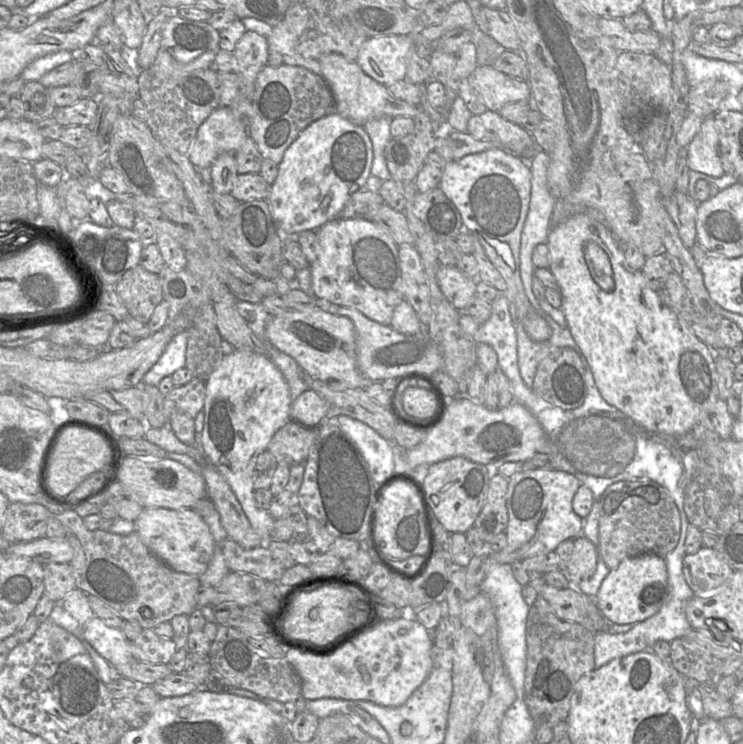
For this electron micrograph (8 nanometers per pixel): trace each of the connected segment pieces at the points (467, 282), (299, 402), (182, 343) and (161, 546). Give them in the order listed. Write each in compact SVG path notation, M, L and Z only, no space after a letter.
M439 265L436 277L441 291L458 310L464 310L476 295L477 280L467 276L456 266Z
M308 389L296 398L291 406L291 419L300 425L317 428L326 421L328 404L316 391Z
M189 331L179 332L167 345L159 360L145 374L141 385L158 386L160 381L171 376L186 364L186 348Z
M144 508L134 521L135 532L149 550L173 570L202 575L209 566L216 544L204 519L192 508Z

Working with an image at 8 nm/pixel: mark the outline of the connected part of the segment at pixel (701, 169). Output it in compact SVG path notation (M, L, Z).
M713 117L703 120L699 132L685 148L685 158L690 171L714 178L726 174L721 163L719 135Z

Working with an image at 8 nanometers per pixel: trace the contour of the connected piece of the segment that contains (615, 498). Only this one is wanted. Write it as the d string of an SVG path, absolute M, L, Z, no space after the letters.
M653 480L618 481L608 486L599 498L598 553L609 569L626 558L654 553L664 558L678 544L680 513L669 491Z

